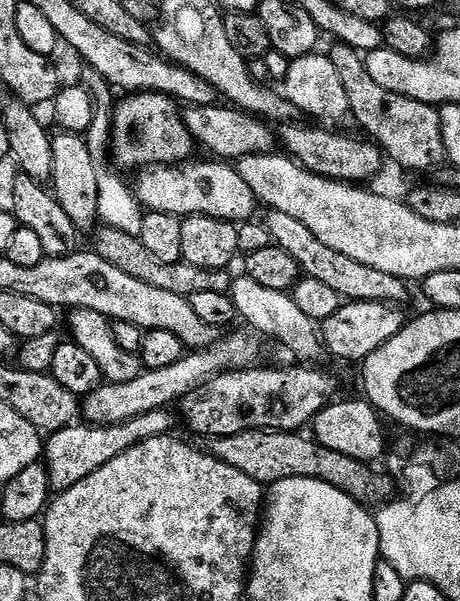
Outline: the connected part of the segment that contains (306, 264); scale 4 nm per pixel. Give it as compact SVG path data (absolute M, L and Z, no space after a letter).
M269 210L266 215L263 223L270 232L272 245L287 252L297 262L300 273L306 279L327 284L334 294L348 301L405 303L409 288L404 279L368 268L351 260L351 256L343 256L343 252L335 252L335 248L327 248L327 244L323 244L323 240L319 240L319 236L315 236L307 224L303 224L303 220L287 216L287 212Z

